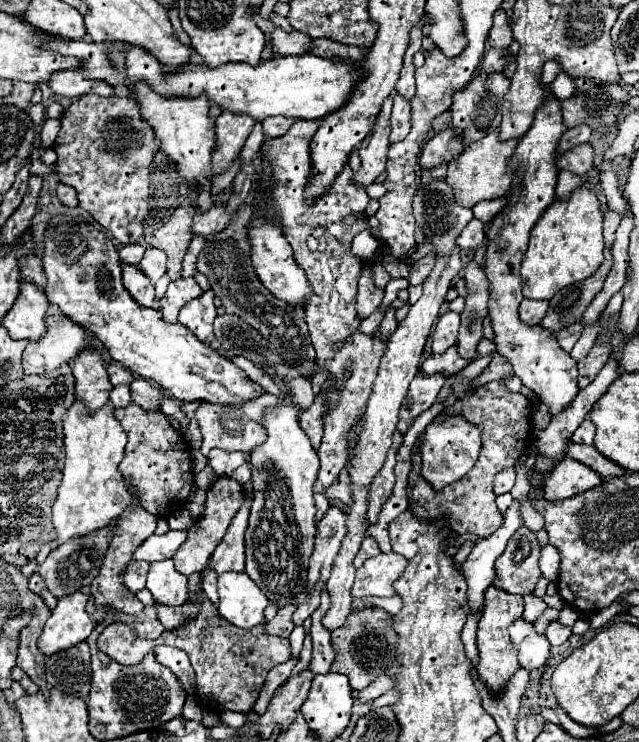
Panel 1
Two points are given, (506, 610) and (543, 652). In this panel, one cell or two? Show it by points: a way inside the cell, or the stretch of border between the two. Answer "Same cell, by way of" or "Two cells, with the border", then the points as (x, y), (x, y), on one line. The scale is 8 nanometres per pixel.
Two cells, with the border (521, 667), (519, 663), (519, 654), (517, 648), (515, 647), (515, 644), (512, 642), (512, 639), (510, 638), (508, 628), (516, 618), (522, 617)

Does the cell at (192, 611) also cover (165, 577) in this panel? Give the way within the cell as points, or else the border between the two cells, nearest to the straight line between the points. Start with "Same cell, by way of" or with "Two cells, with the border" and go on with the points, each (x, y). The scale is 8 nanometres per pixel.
Two cells, with the border (155, 603), (173, 608), (186, 605), (188, 602)

